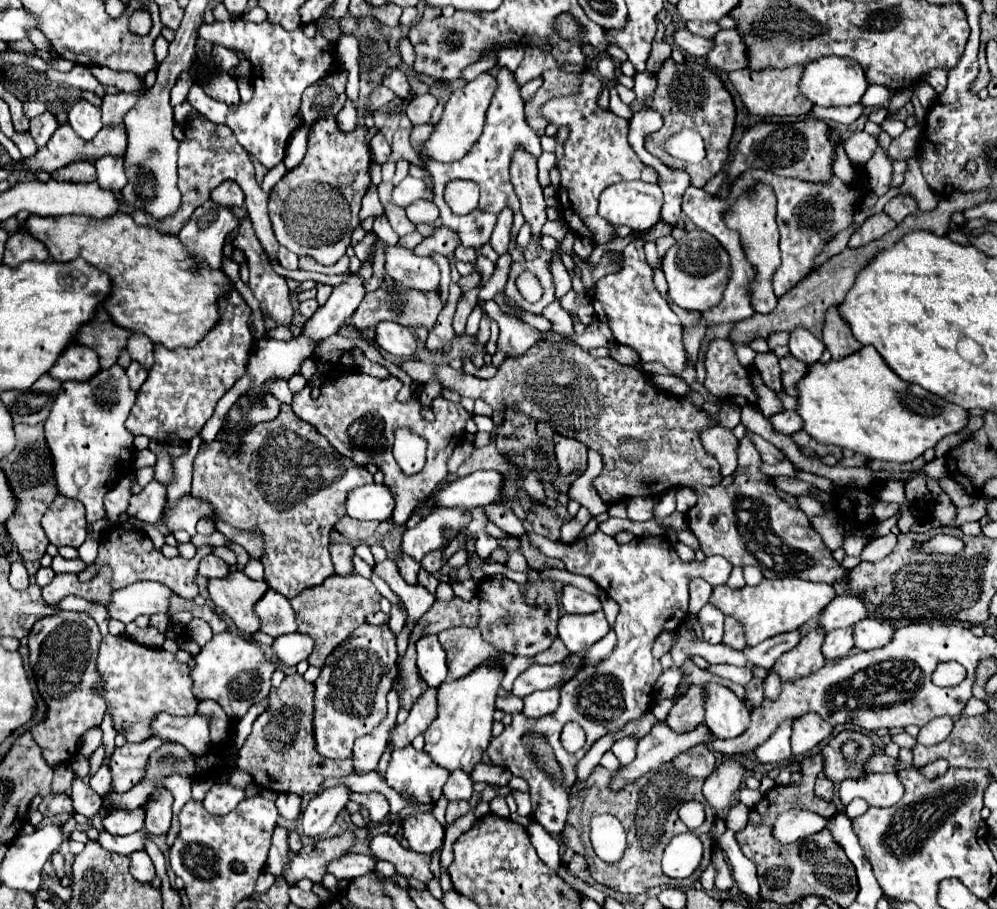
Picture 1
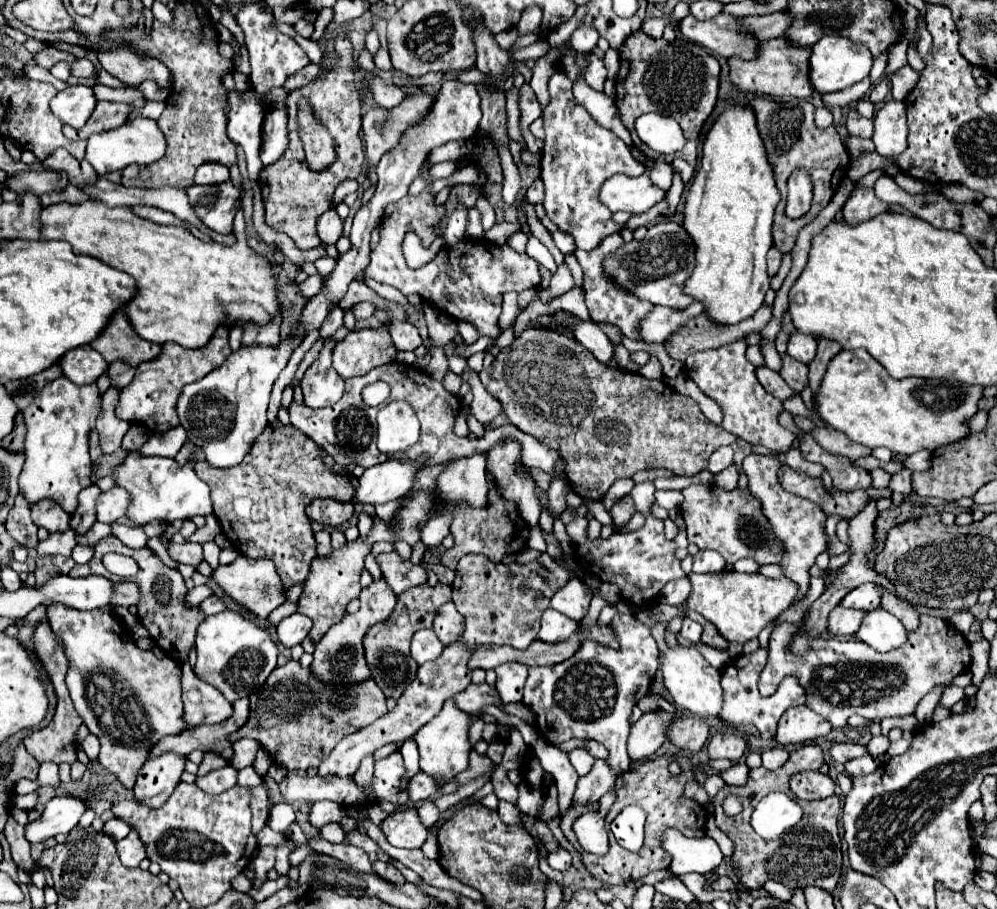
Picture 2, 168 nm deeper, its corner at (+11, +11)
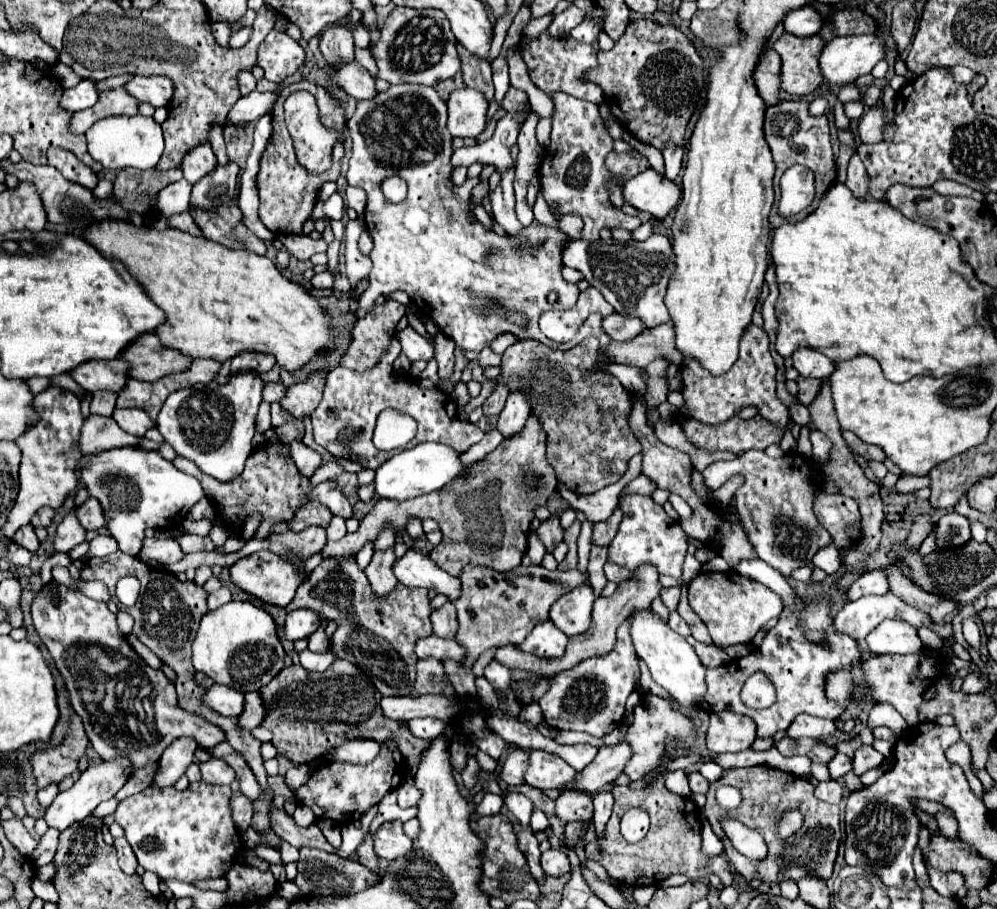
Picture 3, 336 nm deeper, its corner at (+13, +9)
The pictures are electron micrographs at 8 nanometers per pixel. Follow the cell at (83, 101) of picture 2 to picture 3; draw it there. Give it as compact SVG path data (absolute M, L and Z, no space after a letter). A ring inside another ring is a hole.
M81 80L77 86L63 90L59 108L75 114L75 112L79 112L79 110L91 108L91 106L97 102L97 98L99 98L99 94L97 94L97 90L95 90L93 80Z

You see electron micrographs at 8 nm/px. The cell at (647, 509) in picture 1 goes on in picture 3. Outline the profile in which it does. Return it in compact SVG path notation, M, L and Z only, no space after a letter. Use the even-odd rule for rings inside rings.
M615 508L615 512L613 512L607 520L597 522L597 524L593 526L593 544L609 546L609 544L611 544L611 540L615 538L615 534L617 534L617 530L619 530L621 518L623 518L621 508Z

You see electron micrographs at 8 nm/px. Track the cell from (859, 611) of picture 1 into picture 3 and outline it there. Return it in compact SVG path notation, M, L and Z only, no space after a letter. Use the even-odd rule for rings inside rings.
M883 568L881 570L871 570L867 574L863 574L847 592L847 598L849 600L859 600L863 596L869 596L869 594L887 594L889 592L889 586L887 586L887 578L885 578L885 572Z

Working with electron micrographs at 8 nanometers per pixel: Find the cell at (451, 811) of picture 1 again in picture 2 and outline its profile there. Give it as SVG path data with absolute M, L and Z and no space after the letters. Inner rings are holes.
M425 800L421 806L419 806L419 818L421 818L421 822L429 828L437 818L439 818L439 810L437 810L437 806L431 802L431 800Z

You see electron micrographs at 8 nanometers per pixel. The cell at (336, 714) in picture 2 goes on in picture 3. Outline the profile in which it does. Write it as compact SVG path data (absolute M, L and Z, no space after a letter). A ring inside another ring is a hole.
M335 660L325 672L309 672L299 664L287 666L275 680L263 686L259 694L267 712L261 726L273 732L273 746L295 766L313 762L349 740L371 738L385 742L387 738L393 738L409 770L415 774L421 750L429 744L429 740L415 738L403 722L389 720L383 714L379 706L381 694L375 690L373 682L347 660Z

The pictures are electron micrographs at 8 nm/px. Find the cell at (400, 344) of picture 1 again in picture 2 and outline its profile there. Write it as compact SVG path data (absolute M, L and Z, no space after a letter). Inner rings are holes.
M393 320L391 322L391 338L397 350L415 350L423 344L417 328L407 320Z

